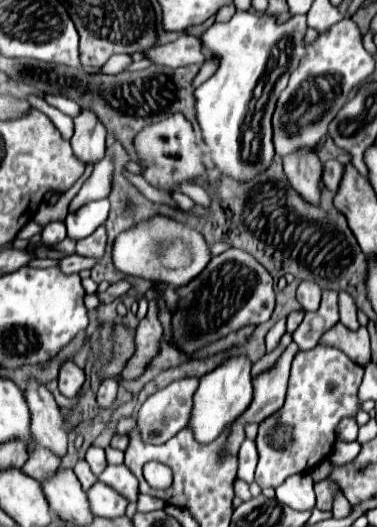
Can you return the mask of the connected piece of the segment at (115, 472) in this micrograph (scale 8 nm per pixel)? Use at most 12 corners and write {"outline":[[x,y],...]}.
{"outline":[[108,466],[100,482],[128,502],[138,500],[138,480],[122,466]]}

